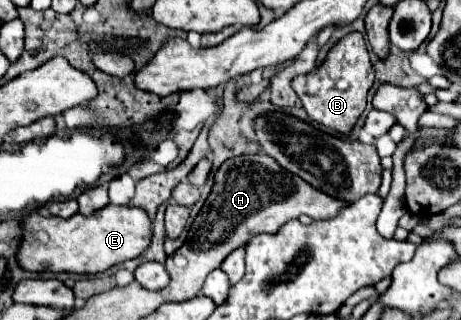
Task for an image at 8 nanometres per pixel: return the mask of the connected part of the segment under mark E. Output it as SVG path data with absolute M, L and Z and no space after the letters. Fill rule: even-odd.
M105 205L93 215L75 213L69 219L43 217L37 209L21 223L23 235L17 251L17 263L31 273L67 271L67 273L99 273L117 263L141 255L151 241L151 219L141 207Z

